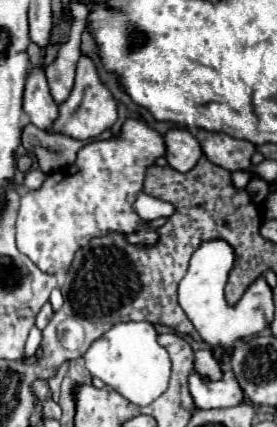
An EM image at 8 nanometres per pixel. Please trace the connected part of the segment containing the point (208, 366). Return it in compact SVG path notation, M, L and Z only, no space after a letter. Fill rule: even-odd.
M198 349L194 351L194 369L202 375L208 375L208 377L220 377L220 367L212 355L210 349Z

